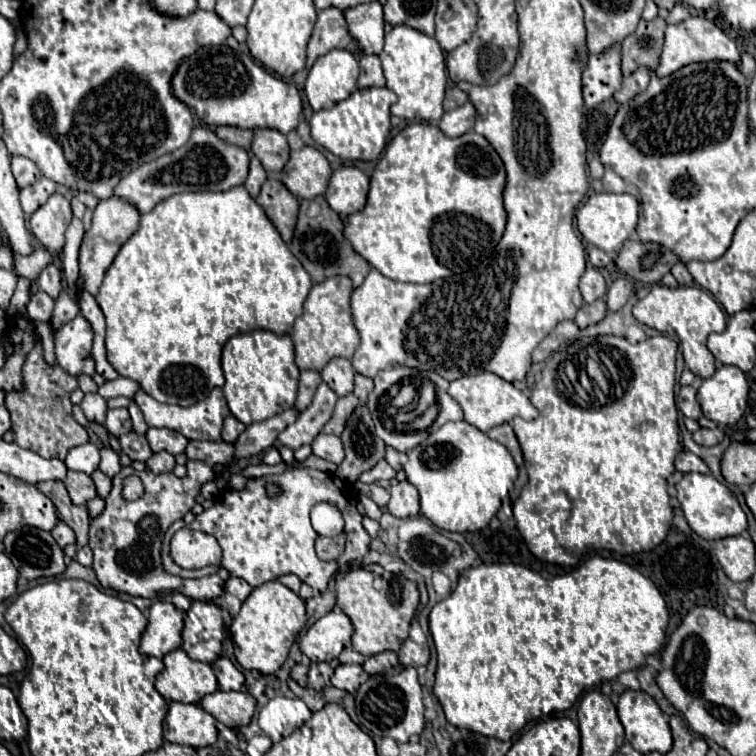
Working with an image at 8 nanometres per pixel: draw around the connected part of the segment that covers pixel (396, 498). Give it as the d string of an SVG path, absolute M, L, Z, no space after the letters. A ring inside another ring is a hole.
M402 481L398 485L394 485L390 489L390 503L388 503L388 511L394 515L394 517L416 517L418 511L420 511L420 497L418 497L418 489L408 483L408 481Z

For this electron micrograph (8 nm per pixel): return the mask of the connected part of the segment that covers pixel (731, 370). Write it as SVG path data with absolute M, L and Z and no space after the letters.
M734 365L720 367L712 377L702 381L698 403L704 417L718 425L734 425L748 407L746 373Z

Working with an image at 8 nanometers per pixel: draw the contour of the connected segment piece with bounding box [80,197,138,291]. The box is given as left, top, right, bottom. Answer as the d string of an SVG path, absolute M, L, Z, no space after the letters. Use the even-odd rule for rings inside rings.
M114 197L104 199L96 205L92 227L86 231L82 247L80 247L80 277L88 289L98 291L98 287L104 279L104 273L110 269L122 243L126 243L126 239L130 239L130 235L134 233L134 227L138 227L138 211L134 211L134 207L126 207L126 203L118 203L118 199L114 199Z

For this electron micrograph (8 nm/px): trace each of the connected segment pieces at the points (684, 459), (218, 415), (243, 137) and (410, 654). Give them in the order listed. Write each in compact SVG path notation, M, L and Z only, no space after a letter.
M690 451L678 453L674 465L676 465L676 469L678 469L680 473L692 473L692 471L708 473L708 465L706 465L698 455L694 455L694 453L690 453Z
M214 389L202 403L196 403L192 407L170 407L164 403L158 403L156 399L152 399L150 395L146 395L144 391L138 391L134 401L138 403L138 407L144 413L144 419L150 427L166 427L172 431L182 433L188 439L220 439L220 431L222 431L222 421L226 419L228 405L224 399L222 389Z
M218 125L218 127L214 127L214 133L222 141L226 141L226 143L234 143L234 145L250 149L250 141L252 141L252 131L250 129L240 129L240 127L230 127L230 125Z
M406 639L398 651L398 659L404 667L420 667L430 659L430 651L426 645L418 645L412 639Z

